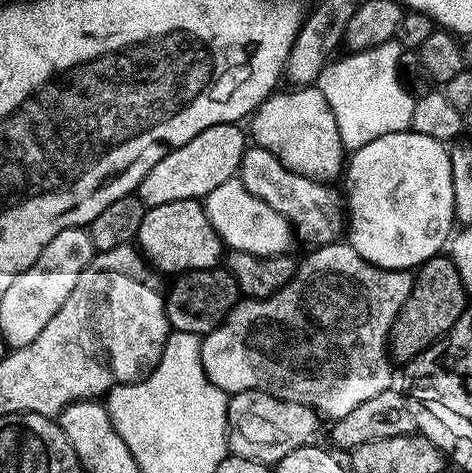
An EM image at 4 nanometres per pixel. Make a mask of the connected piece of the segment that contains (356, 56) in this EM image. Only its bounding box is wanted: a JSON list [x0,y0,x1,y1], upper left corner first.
[318,42,414,149]

